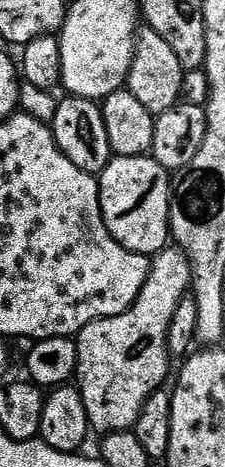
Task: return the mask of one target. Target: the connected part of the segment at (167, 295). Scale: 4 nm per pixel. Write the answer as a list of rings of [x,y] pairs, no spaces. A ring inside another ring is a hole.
[[[164,249],[158,255],[151,259],[151,274],[147,276],[145,285],[141,289],[141,293],[135,299],[135,304],[129,308],[129,317],[120,317],[114,315],[108,319],[98,319],[89,325],[85,325],[85,329],[81,329],[77,336],[79,349],[109,349],[103,355],[97,355],[99,359],[109,359],[109,411],[117,413],[117,421],[113,415],[113,421],[103,419],[105,415],[93,415],[91,423],[91,431],[97,433],[110,433],[113,431],[130,431],[135,426],[135,422],[139,419],[139,414],[143,408],[143,402],[151,396],[155,391],[160,390],[164,386],[163,383],[167,379],[167,359],[169,360],[169,352],[167,350],[167,334],[169,333],[169,325],[177,319],[179,314],[179,306],[183,303],[183,298],[188,298],[189,292],[193,287],[193,276],[191,274],[191,261],[178,249]]]

